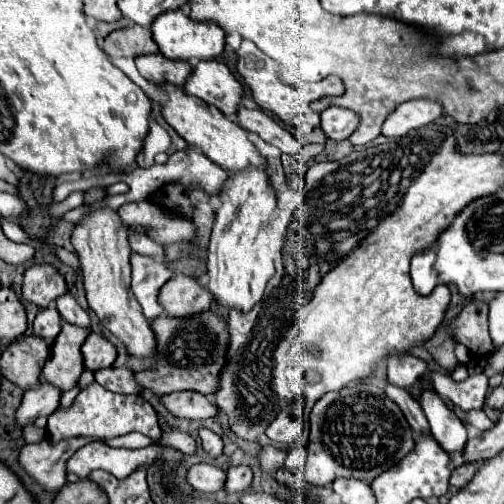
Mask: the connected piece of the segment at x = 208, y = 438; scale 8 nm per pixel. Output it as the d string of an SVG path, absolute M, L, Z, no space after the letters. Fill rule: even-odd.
M200 431L200 439L202 439L202 447L210 457L218 457L222 455L222 437L216 435L214 431Z

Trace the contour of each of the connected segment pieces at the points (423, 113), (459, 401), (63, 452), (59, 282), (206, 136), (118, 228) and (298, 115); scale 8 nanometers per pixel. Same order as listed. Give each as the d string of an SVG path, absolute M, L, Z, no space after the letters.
M414 99L398 105L394 113L386 119L382 127L382 135L388 139L400 139L408 135L412 129L428 125L436 121L444 113L442 105L432 99Z
M426 373L426 375L428 375L430 385L434 387L434 391L438 391L442 397L450 399L460 409L472 411L472 409L484 407L484 399L486 399L486 391L488 391L486 373L472 375L460 383L450 379L450 375L442 375L442 373Z
M74 437L58 443L44 439L34 445L26 445L20 451L20 465L48 491L62 489L66 485L66 459L74 455L80 447L90 443L90 439Z
M34 263L24 273L22 297L26 301L36 303L38 307L48 307L66 291L68 289L64 275L60 275L58 269L52 267L50 263Z
M162 83L158 87L168 93L168 101L162 103L162 117L166 119L166 123L170 127L174 127L174 131L182 139L186 139L186 143L190 143L192 147L196 147L204 155L208 155L210 161L214 161L216 165L220 165L222 169L226 169L230 173L242 171L250 165L266 167L266 157L258 153L254 143L248 139L248 133L240 125L228 121L216 107L210 107L208 103L204 103L198 97L186 95L182 91L182 87L176 87L170 83Z
M98 207L86 213L72 231L72 247L80 259L82 281L86 287L88 305L96 311L98 319L112 335L122 339L128 351L136 357L152 357L156 351L156 337L142 315L138 301L130 291L130 243L128 229L118 219L118 213L108 207Z
M242 41L240 49L238 49L238 73L242 75L244 83L250 87L254 101L268 113L276 115L282 123L296 127L296 125L312 125L318 127L320 125L320 113L310 109L310 103L324 99L326 95L342 95L344 85L338 77L326 77L318 83L304 83L300 87L296 85L286 85L278 79L278 63L274 63L274 59L270 59L268 55L264 55L252 41Z

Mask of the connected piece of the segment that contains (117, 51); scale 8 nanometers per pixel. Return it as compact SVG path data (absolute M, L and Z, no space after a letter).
M132 25L126 29L112 31L104 39L104 51L110 57L140 57L148 53L158 53L158 45L152 41L148 27Z

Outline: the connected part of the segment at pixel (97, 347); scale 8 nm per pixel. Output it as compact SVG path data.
M90 333L86 343L82 345L82 355L84 355L84 367L98 371L104 367L112 367L118 353L108 339L104 339L98 333Z

